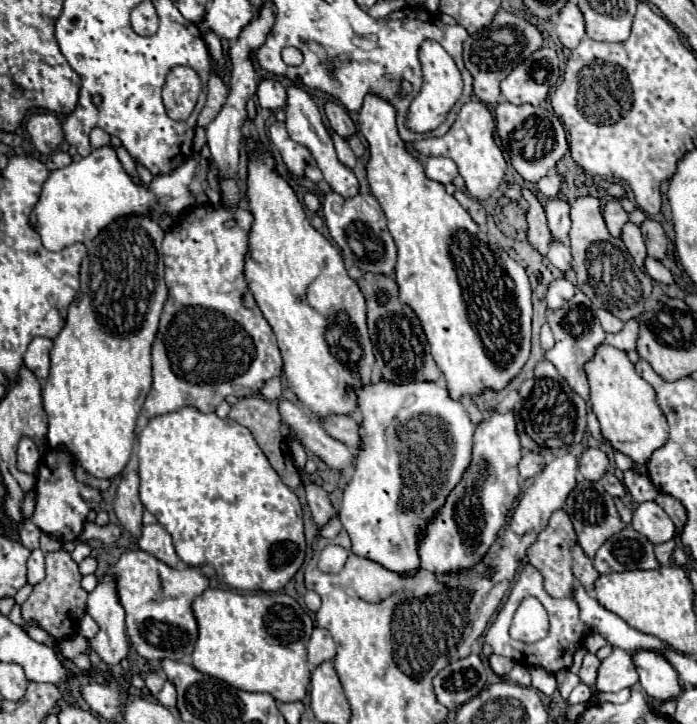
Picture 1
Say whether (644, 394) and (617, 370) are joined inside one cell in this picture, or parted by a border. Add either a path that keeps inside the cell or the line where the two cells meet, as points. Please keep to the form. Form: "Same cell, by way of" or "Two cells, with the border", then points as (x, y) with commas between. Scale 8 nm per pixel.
Same cell, by way of (633, 382)

